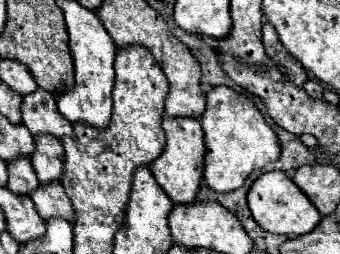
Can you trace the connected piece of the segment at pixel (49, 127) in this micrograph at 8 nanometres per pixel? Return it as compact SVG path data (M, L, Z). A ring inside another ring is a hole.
M36 90L22 98L22 124L30 134L52 134L52 136L74 136L72 124L58 112L56 100L46 90Z

